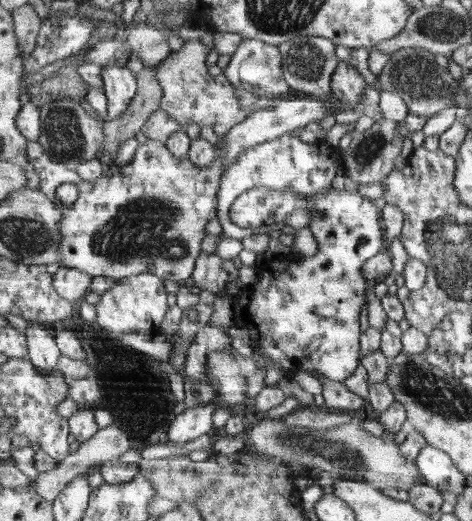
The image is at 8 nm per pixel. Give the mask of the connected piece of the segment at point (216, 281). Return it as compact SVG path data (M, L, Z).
M216 252L202 253L192 274L193 290L212 291L218 294L228 283L240 280L240 271L236 261L224 260Z

